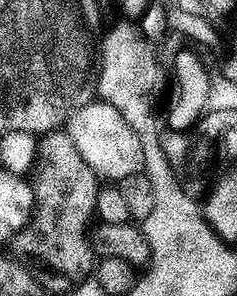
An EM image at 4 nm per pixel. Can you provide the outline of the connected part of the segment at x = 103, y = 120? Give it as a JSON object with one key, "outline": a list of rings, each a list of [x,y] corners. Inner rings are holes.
{"outline":[[[93,102],[82,106],[68,117],[66,131],[74,138],[78,154],[96,172],[97,177],[108,182],[119,182],[130,174],[144,171],[144,143],[139,134],[132,129],[130,122],[112,104]]]}

